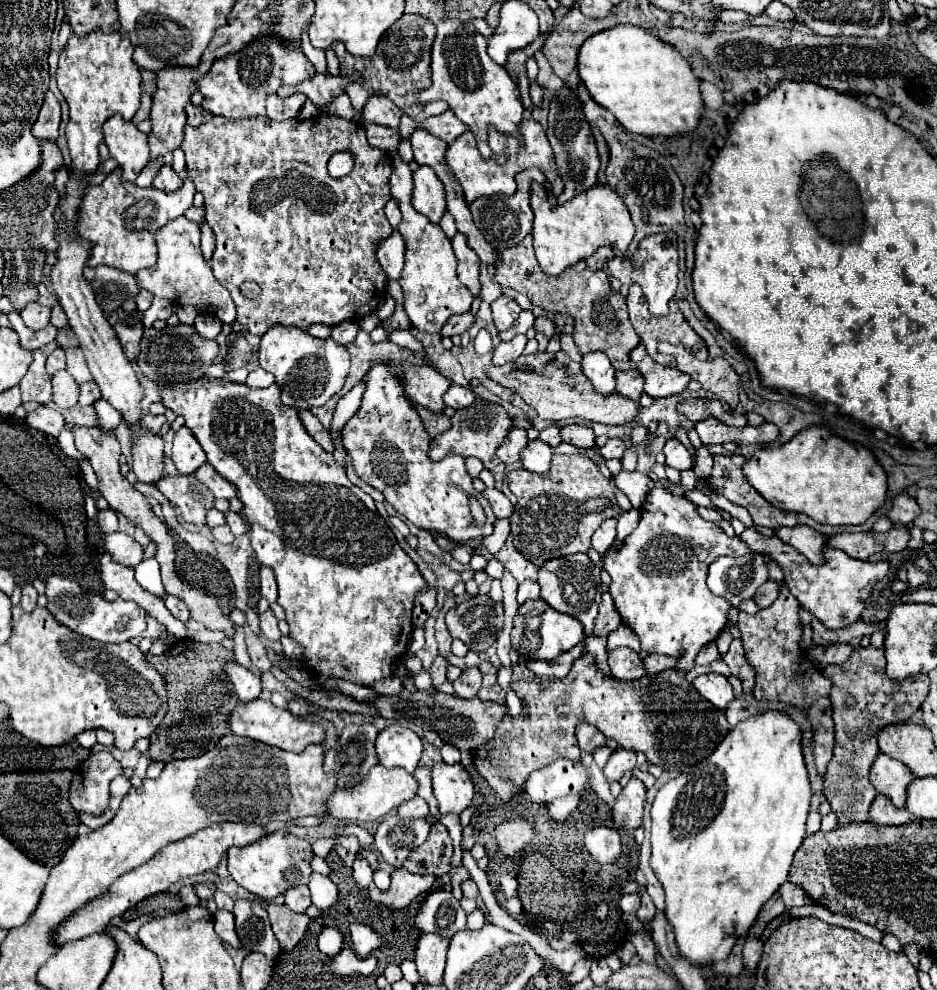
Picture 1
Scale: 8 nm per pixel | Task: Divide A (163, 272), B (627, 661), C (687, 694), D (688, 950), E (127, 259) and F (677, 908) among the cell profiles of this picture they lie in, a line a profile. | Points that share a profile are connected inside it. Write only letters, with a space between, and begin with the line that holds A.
A
B
C
D F
E

